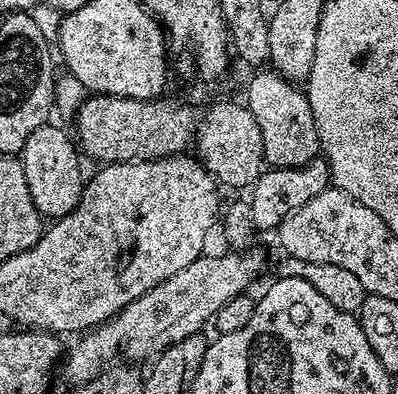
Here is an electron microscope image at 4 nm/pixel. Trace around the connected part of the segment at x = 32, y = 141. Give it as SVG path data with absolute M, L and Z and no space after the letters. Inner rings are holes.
M53 125L35 128L35 132L27 136L27 144L23 144L19 155L27 176L27 188L31 188L31 200L45 220L56 220L71 213L79 204L86 183L86 179L81 178L81 162L77 159L79 150L70 131L68 134Z

